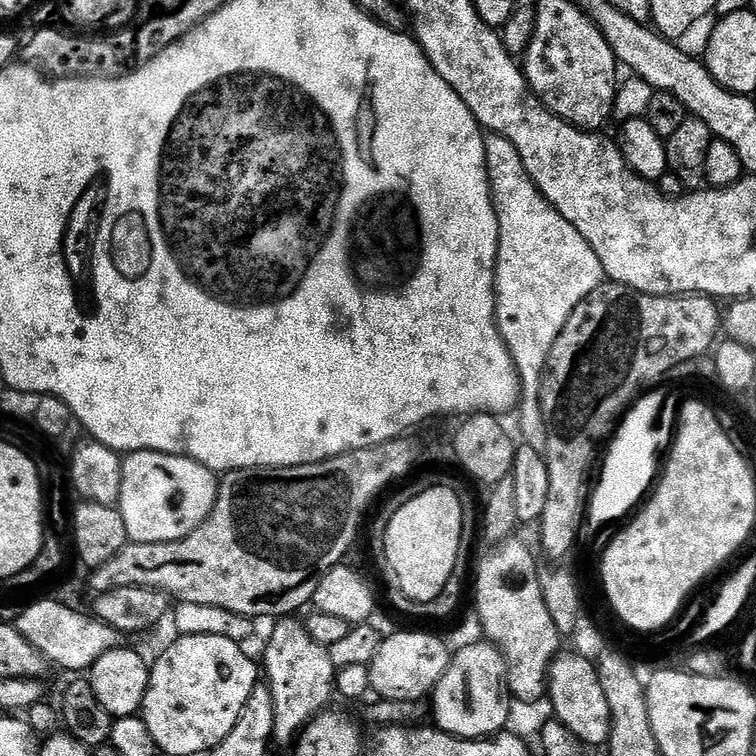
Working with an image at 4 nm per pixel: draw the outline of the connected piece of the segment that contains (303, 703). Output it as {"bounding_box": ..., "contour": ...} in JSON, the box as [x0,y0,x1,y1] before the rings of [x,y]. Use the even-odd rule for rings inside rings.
{"bounding_box":[262,622,338,744],"contour":[[[296,622],[290,623],[286,628],[283,628],[283,623],[275,623],[278,624],[275,626],[272,636],[270,638],[270,645],[267,646],[265,652],[264,652],[264,664],[262,660],[262,666],[264,669],[264,666],[266,668],[266,683],[268,687],[270,688],[270,692],[272,694],[274,706],[275,706],[275,726],[274,726],[274,735],[275,741],[278,743],[278,741],[282,744],[288,743],[292,736],[297,732],[297,734],[304,728],[307,727],[308,724],[312,722],[318,715],[321,715],[331,704],[329,704],[332,696],[335,697],[336,694],[336,683],[337,683],[337,673],[338,669],[334,666],[332,653],[331,651],[322,644],[317,643],[315,639],[313,639],[311,633],[308,631],[307,627],[304,627],[302,624],[298,624]]]}

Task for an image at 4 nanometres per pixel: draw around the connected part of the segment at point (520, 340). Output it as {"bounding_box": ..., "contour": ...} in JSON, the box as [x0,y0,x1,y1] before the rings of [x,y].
{"bounding_box":[485,137,607,384],"contour":[[[493,137],[487,141],[485,155],[492,171],[493,195],[497,200],[505,226],[506,244],[507,247],[508,244],[510,246],[513,260],[513,264],[508,268],[509,277],[505,284],[503,281],[500,295],[497,297],[499,310],[497,324],[511,350],[521,381],[526,384],[540,379],[543,381],[549,373],[555,350],[565,335],[564,330],[568,326],[571,327],[572,318],[577,311],[577,314],[581,311],[585,302],[602,288],[598,280],[607,279],[606,262],[592,242],[584,244],[588,237],[578,224],[564,214],[556,218],[560,210],[540,191],[539,185],[533,179],[531,181],[526,178],[524,170],[526,164],[515,144],[504,137]]]}

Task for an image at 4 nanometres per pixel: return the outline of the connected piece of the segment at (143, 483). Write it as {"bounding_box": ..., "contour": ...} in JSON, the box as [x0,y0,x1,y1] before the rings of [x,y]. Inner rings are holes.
{"bounding_box":[118,452,222,544],"contour":[[[130,452],[123,457],[124,477],[118,509],[125,519],[128,539],[134,544],[174,542],[186,538],[196,528],[201,528],[216,509],[222,488],[216,485],[217,473],[196,460],[185,456],[170,456],[167,452]]]}

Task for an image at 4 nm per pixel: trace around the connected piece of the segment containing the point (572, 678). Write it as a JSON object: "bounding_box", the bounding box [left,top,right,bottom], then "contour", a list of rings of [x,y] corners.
{"bounding_box":[550,654,610,745],"contour":[[[560,654],[550,667],[550,699],[555,719],[560,721],[581,745],[609,743],[610,715],[606,693],[599,681],[597,665],[577,655]]]}

